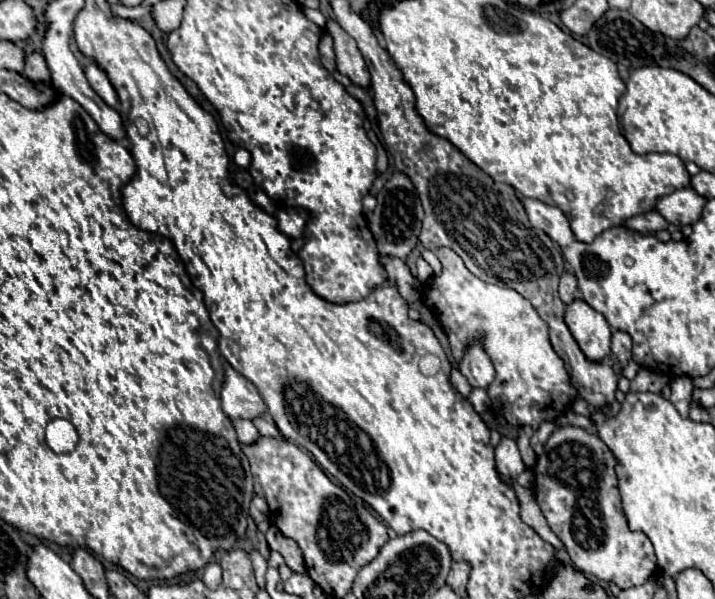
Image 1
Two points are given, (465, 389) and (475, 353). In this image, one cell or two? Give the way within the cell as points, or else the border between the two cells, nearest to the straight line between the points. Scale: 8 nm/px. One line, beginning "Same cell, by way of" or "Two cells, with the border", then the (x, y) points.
Two cells, with the border (458, 369), (461, 371), (461, 374), (467, 379), (467, 382), (472, 386), (472, 389)

